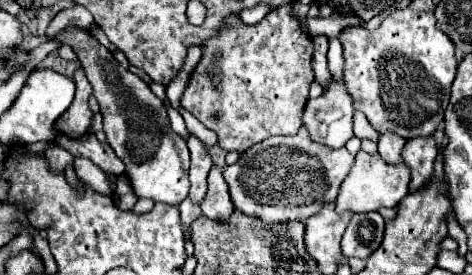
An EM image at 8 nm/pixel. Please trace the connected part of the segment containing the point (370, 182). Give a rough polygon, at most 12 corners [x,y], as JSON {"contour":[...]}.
{"contour":[[360,150],[336,212],[396,208],[410,170]]}

